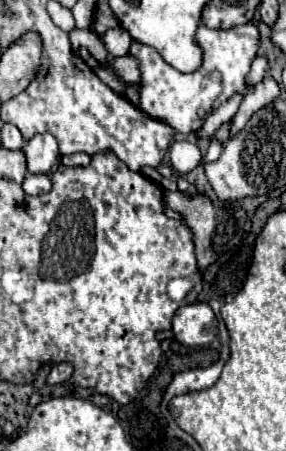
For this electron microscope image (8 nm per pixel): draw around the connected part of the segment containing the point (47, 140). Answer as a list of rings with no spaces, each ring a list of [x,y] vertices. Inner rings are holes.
[[[48,132],[36,134],[26,144],[24,154],[26,154],[26,164],[28,164],[30,174],[48,174],[60,156],[58,142]]]

